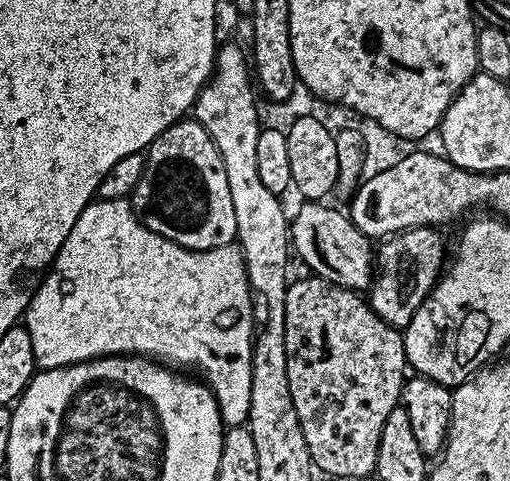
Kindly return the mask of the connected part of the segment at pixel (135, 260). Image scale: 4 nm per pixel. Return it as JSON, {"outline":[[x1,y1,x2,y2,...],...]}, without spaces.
{"outline":[[92,199,85,206,85,210,79,212,79,217,73,222,73,230,69,230,69,238,61,246,49,271,44,275,43,281,35,292,35,297,25,313,25,327,29,330,29,338,33,342,33,354,35,363,40,369,64,368,70,364,79,364,82,360,94,360,100,356,146,356,154,358,168,366,174,366,179,370,191,370,196,368,202,377,219,407,219,416,224,425,246,425,249,414,249,390,251,389,251,346,255,335,255,323,251,313,251,287,247,281,247,267,243,261,243,251,238,243,232,242,225,246,210,248,204,252,194,252,183,248,179,244,169,242,161,234,153,234,139,221,135,209,131,207,130,199,112,200]]}

